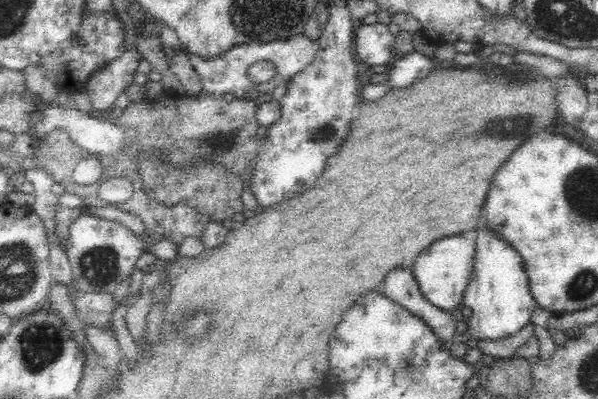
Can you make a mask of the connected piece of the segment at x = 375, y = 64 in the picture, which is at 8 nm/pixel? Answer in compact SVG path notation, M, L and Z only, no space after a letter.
M358 23L353 32L356 56L376 70L389 67L393 44L394 35L386 24Z

